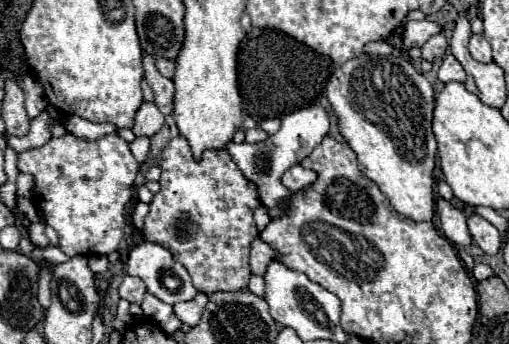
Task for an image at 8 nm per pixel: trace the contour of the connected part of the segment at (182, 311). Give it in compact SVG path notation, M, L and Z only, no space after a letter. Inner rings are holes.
M198 293L194 299L184 301L184 303L176 303L174 305L174 313L182 319L182 323L186 325L198 325L202 319L202 313L208 305L208 297L204 293Z

